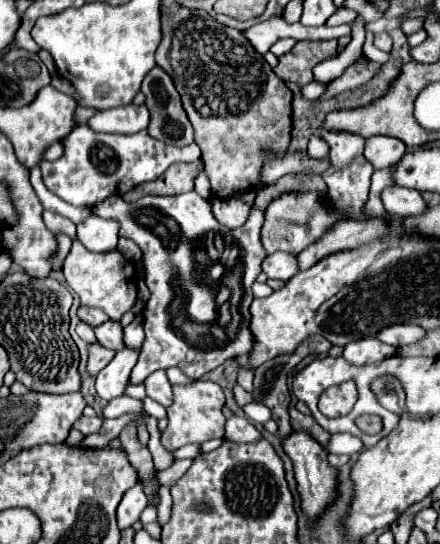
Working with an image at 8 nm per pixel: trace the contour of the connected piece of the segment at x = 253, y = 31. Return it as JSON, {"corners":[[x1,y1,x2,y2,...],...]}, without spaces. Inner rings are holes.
{"corners":[[274,16,266,22,260,22,252,28,248,28,244,34,260,54,266,54,270,50,270,46,280,38,310,41,338,39,341,36,350,36,351,29,352,22,335,27,324,24,320,28,304,28,302,24,288,24,282,16]]}

